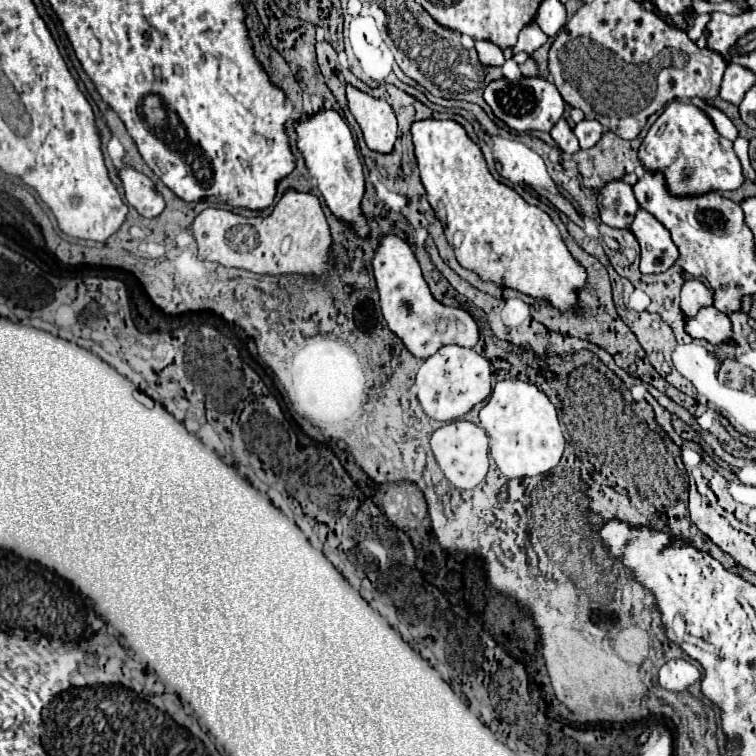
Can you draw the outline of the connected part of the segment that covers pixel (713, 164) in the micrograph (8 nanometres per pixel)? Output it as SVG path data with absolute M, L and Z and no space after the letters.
M674 100L650 126L638 158L648 172L662 172L666 190L678 198L696 198L718 190L738 190L744 184L744 172L732 142L722 140L712 120L698 106Z

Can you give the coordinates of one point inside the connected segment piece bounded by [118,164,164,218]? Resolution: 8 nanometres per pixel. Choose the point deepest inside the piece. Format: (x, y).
(139, 191)

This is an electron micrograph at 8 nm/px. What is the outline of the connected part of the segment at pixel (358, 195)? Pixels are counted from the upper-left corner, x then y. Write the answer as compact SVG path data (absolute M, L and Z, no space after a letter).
M322 108L312 116L296 120L294 132L298 136L296 146L302 152L310 176L318 180L318 190L322 192L326 206L332 210L334 216L340 216L340 220L352 224L352 228L356 228L360 236L366 236L368 224L360 212L360 202L364 196L364 174L352 132L342 120L342 116L336 110Z

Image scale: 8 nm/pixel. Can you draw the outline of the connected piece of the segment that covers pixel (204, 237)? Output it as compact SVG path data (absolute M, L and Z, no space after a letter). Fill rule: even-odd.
M288 188L274 204L270 216L238 216L224 208L206 208L192 220L192 234L198 244L198 258L222 266L236 266L254 274L320 272L328 264L330 230L320 202L314 194Z

